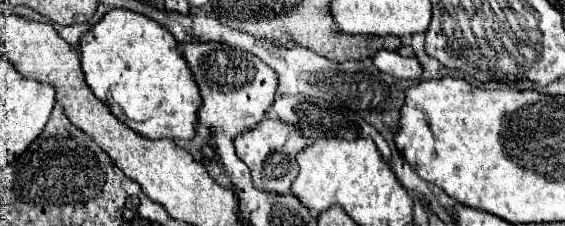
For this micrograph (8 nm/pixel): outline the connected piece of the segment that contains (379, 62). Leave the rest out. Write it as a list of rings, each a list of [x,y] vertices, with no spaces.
[[[380,50],[374,54],[374,66],[390,76],[404,78],[404,80],[416,80],[422,76],[424,68],[416,58],[404,58],[398,52]]]

